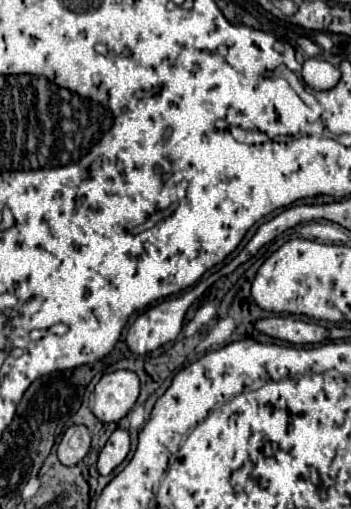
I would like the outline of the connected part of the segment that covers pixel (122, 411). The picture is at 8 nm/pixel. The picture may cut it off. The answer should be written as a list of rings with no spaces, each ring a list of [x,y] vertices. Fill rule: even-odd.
[[[114,371],[104,375],[92,401],[92,413],[104,423],[116,423],[134,407],[140,395],[140,381],[132,371]]]

